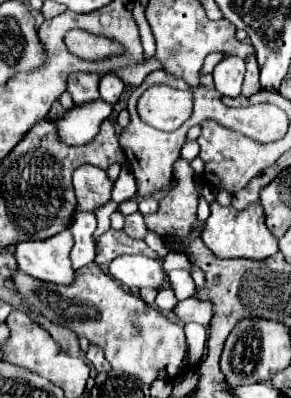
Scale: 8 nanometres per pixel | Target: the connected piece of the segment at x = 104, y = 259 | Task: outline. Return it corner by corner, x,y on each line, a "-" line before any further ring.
108,229
104,235
98,237
96,241
96,263
98,265
108,265
110,259
124,255
124,253
142,253
148,257
156,257
156,253
144,241
132,239
124,231

